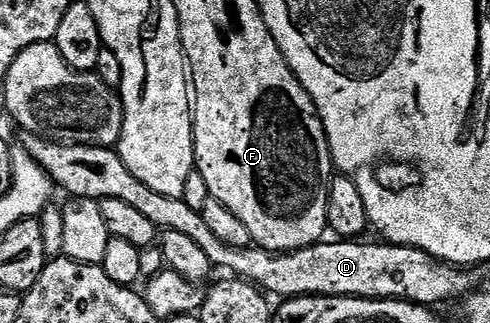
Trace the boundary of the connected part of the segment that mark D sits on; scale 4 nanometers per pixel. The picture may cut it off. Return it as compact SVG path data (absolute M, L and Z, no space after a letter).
M32 134L26 135L23 140L24 148L29 151L31 158L35 158L35 162L46 172L50 180L53 181L54 185L58 189L61 188L65 192L70 192L70 197L76 198L78 196L85 196L89 200L96 200L98 202L105 199L105 197L119 198L123 202L130 203L131 206L135 206L135 210L142 212L146 218L151 221L159 230L168 230L170 232L178 232L179 234L187 234L187 238L191 238L195 242L199 242L200 248L203 249L203 254L207 254L210 265L216 266L217 264L221 268L230 268L234 277L248 280L258 286L260 286L266 293L272 294L277 298L292 298L295 296L358 296L359 298L371 298L372 300L410 300L413 304L424 304L426 306L437 306L440 300L449 300L452 296L460 297L462 294L468 293L470 289L474 287L472 271L469 270L458 270L454 265L447 264L443 260L435 259L431 254L427 254L421 248L408 248L406 244L390 244L388 242L377 242L381 244L360 244L362 241L357 238L329 238L324 242L318 242L316 244L308 244L305 248L296 248L289 252L269 252L266 248L258 248L256 246L246 246L243 248L233 248L227 242L219 242L218 236L212 232L210 227L207 226L207 222L203 222L200 211L196 207L192 208L188 204L188 199L185 198L167 198L167 194L159 194L155 190L151 190L151 186L143 186L143 182L139 182L139 178L135 178L135 174L131 174L131 170L127 170L127 166L122 162L120 156L117 155L113 148L96 148L90 144L74 144L72 142L62 142L59 140L47 140L43 136L34 136Z

